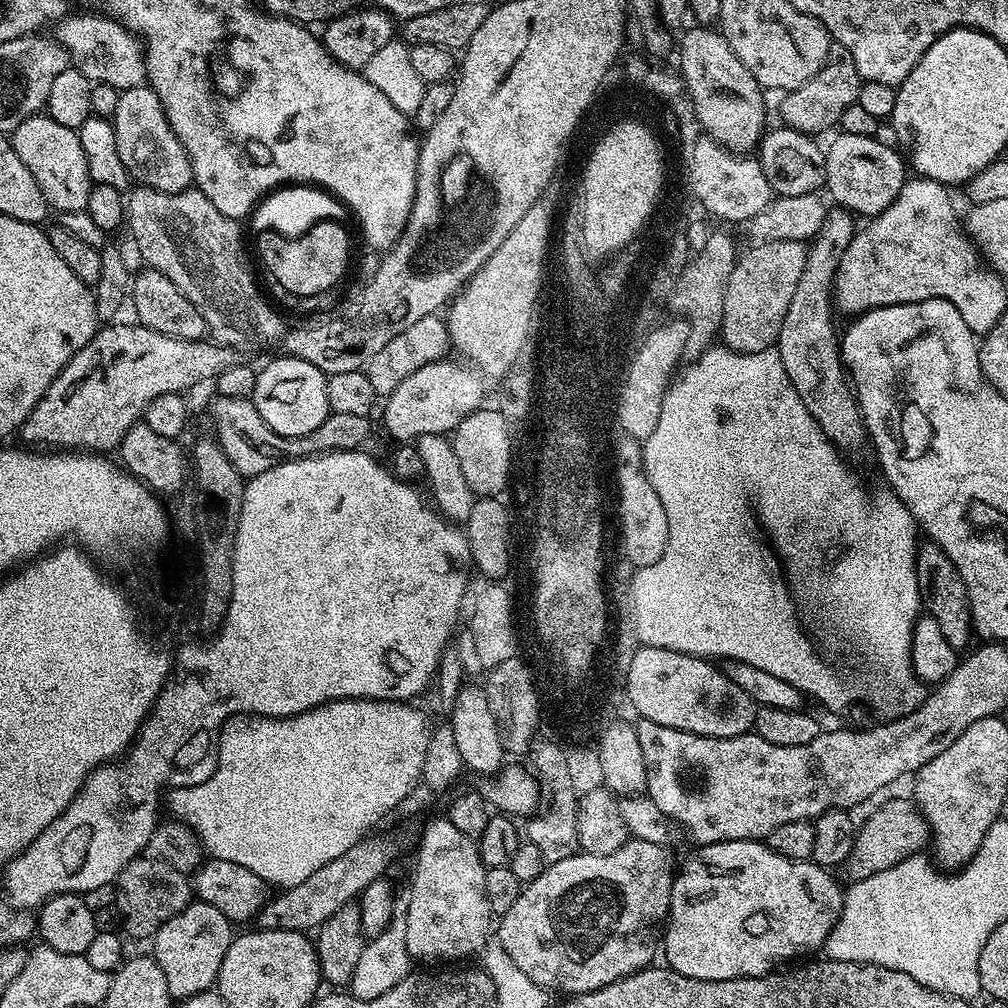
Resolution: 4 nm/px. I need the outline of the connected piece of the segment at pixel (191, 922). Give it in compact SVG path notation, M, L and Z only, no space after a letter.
M191 902L176 916L160 926L154 937L156 945L150 949L166 978L168 994L173 998L187 998L209 991L217 983L222 958L234 939L233 921L214 910L214 906Z

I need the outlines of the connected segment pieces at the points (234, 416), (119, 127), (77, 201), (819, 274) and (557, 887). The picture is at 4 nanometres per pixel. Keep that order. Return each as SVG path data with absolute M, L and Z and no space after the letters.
M226 398L213 399L212 424L216 427L214 439L222 446L226 458L234 462L241 476L251 478L273 468L285 460L296 460L302 457L319 455L329 451L355 451L364 446L370 434L371 419L356 414L329 413L322 426L304 436L282 436L277 434L258 414L256 405L251 399Z
M141 86L123 89L118 98L118 110L110 117L118 138L118 154L122 154L122 166L137 185L159 192L187 192L193 187L192 163L174 130L168 124L159 94L152 88Z
M37 114L23 120L10 133L10 139L18 158L22 158L26 170L34 174L34 182L38 182L42 194L57 213L87 209L93 182L88 176L86 154L82 154L77 129L62 126L62 122L54 122L47 114Z
M833 207L826 214L816 237L807 245L805 268L798 280L797 290L790 301L786 318L782 321L782 328L778 341L778 351L782 358L782 366L786 366L786 374L798 390L798 398L806 406L812 416L812 421L820 427L820 433L841 453L856 452L866 444L866 429L864 418L860 415L860 405L857 404L853 389L846 379L846 369L840 359L840 345L838 343L838 328L832 325L834 317L834 281L836 271L840 265L842 254L850 246L853 236L856 235L857 225L852 225L853 213L839 207Z
M630 838L618 850L614 850L614 854L609 856L595 856L589 852L580 852L570 858L562 858L562 862L547 865L536 880L531 880L521 887L518 902L514 902L512 909L506 910L506 914L499 917L500 936L498 936L498 942L502 946L502 950L506 950L506 954L510 954L514 966L518 966L518 970L522 970L522 974L526 974L526 978L530 978L538 986L547 988L553 993L564 992L563 994L568 996L593 992L610 982L621 980L623 976L629 976L632 972L649 967L653 963L652 955L655 952L657 955L658 937L661 935L662 925L665 923L672 902L674 864L672 868L671 862L668 861L668 855L669 853L659 844Z

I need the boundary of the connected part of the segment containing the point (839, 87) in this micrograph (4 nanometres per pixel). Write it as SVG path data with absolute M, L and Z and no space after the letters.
M839 46L829 47L828 59L831 62L820 68L814 78L802 82L802 86L781 99L784 100L780 104L780 116L784 119L781 121L796 132L817 134L827 128L835 129L842 118L842 110L846 110L846 106L854 104L858 98L862 81L847 50Z

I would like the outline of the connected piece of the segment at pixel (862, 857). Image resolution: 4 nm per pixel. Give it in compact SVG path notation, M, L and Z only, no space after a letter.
M911 799L888 800L865 818L864 825L857 830L852 844L847 845L848 857L842 865L845 881L855 882L870 878L874 874L882 874L882 870L890 870L890 866L898 866L898 862L908 856L921 853L929 840L928 823Z

